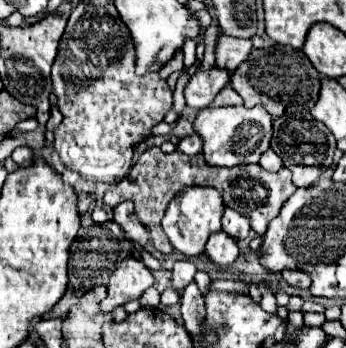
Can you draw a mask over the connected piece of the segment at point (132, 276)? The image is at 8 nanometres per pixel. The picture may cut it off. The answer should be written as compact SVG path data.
M134 256L124 258L118 268L112 272L108 282L108 296L102 300L100 310L112 312L118 306L124 306L128 300L138 300L154 284L152 272L144 262Z

